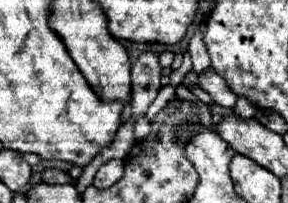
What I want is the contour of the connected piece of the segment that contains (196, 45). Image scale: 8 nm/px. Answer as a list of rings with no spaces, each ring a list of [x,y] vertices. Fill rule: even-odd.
[[[194,31],[192,39],[190,39],[190,45],[188,45],[188,53],[192,57],[196,73],[202,73],[204,69],[210,67],[210,55],[208,55],[208,49],[206,49],[202,37],[204,37],[202,31]]]

